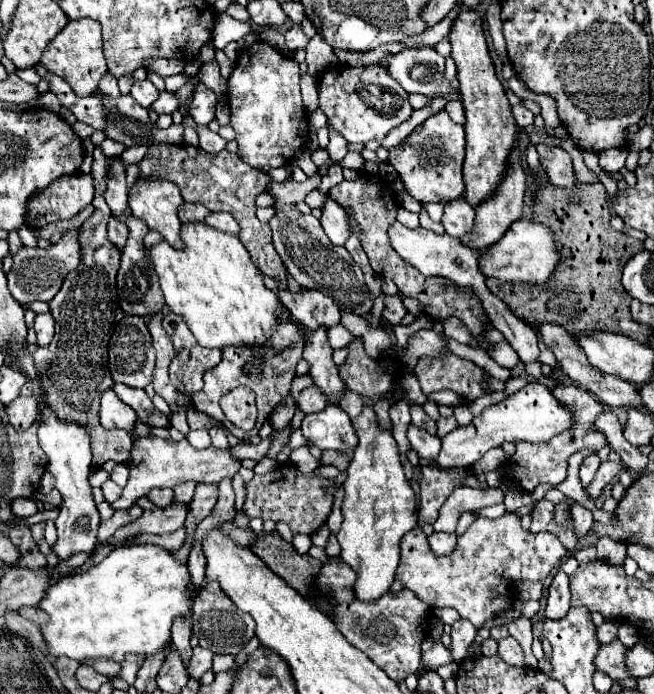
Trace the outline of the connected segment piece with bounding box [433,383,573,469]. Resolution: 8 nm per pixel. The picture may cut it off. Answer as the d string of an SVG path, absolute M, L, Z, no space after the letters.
M529 383L521 391L509 395L505 401L487 407L479 417L473 419L469 427L457 427L441 439L441 451L433 459L435 465L441 469L449 467L471 467L479 461L489 449L501 447L505 441L529 441L529 443L543 443L551 439L555 433L569 429L573 421L573 413L563 409L559 401L555 401L551 389L541 383Z

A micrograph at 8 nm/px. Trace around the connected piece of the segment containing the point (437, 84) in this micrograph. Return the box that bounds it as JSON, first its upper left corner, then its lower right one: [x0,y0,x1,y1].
[387,47,459,99]

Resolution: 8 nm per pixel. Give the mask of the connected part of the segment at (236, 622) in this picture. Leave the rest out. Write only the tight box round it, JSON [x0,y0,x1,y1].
[191,581,255,655]

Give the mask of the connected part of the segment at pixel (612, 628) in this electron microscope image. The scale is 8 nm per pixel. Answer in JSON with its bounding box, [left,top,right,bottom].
[597,621,617,643]

